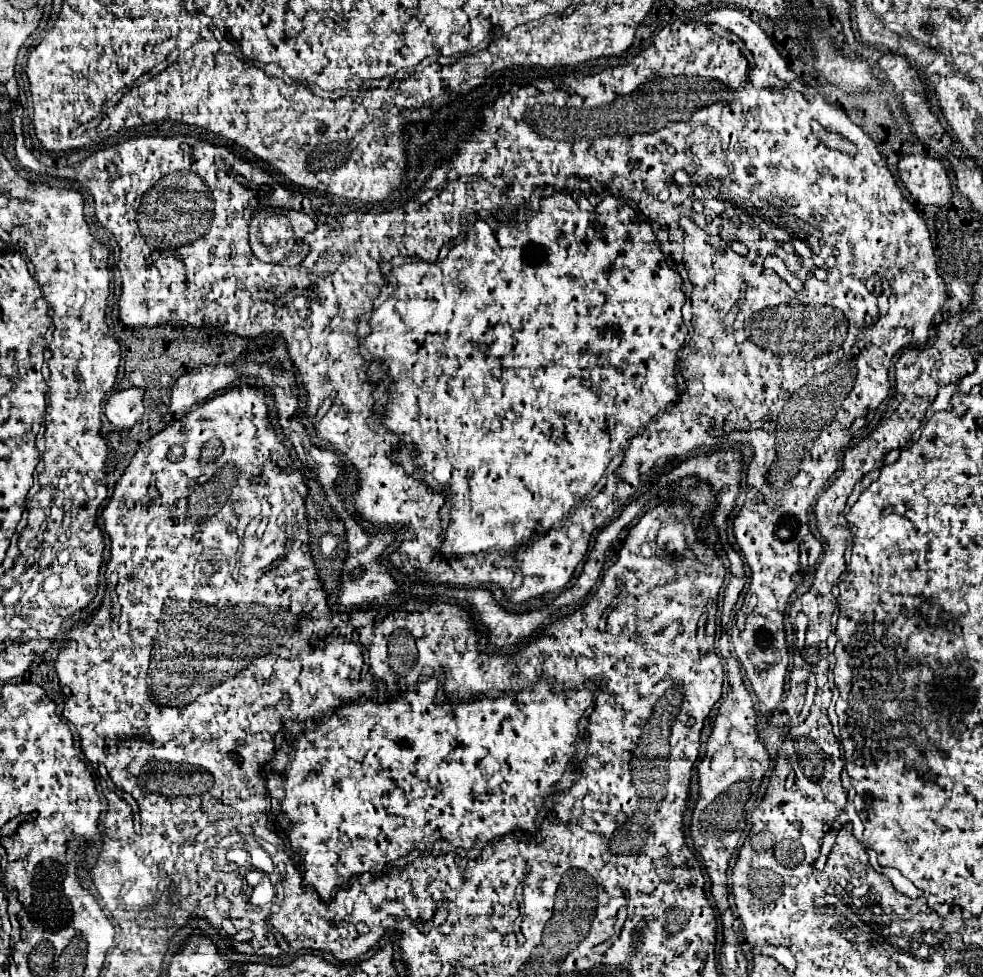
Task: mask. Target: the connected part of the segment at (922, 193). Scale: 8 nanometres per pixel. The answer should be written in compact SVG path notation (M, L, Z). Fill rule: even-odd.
M905 155L899 161L899 179L915 201L945 207L951 203L951 179L939 159L927 155Z

